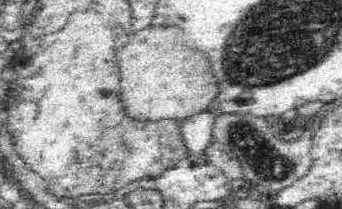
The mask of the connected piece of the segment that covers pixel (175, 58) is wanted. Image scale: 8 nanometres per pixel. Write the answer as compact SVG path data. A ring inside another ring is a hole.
M150 26L136 32L116 54L116 64L120 70L120 98L124 112L138 122L172 118L182 123L193 114L208 111L217 97L218 88L208 58L184 48L184 32L180 28Z

